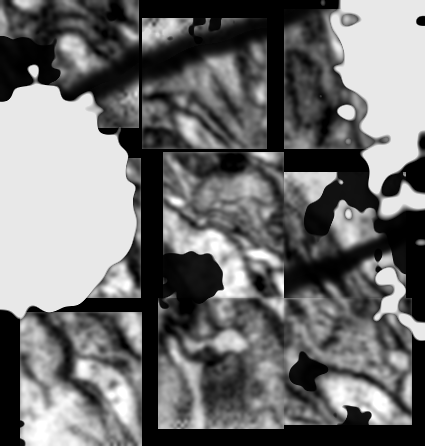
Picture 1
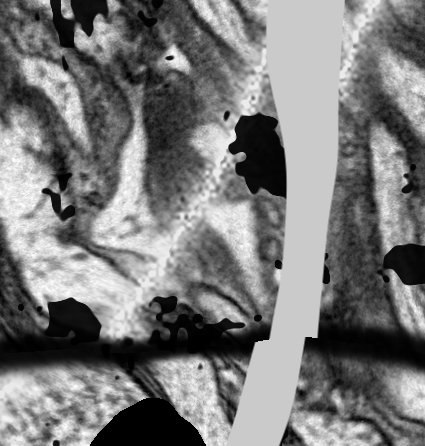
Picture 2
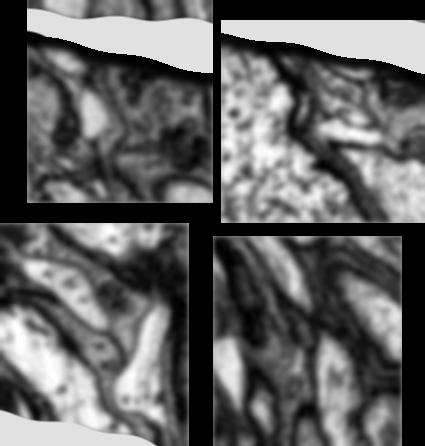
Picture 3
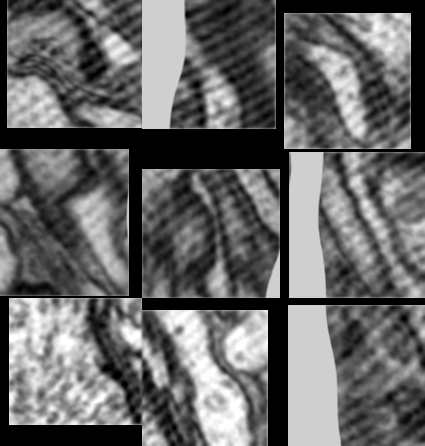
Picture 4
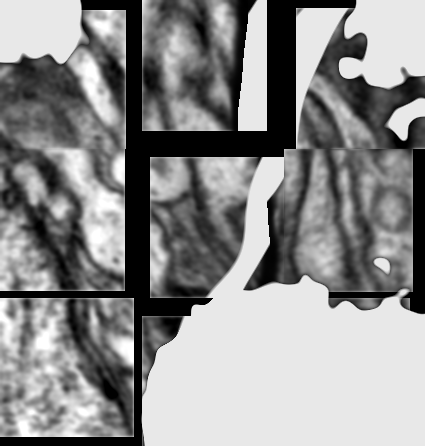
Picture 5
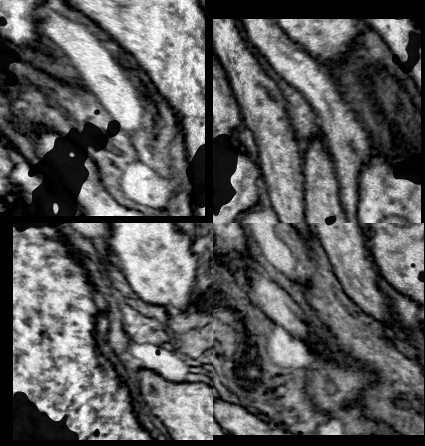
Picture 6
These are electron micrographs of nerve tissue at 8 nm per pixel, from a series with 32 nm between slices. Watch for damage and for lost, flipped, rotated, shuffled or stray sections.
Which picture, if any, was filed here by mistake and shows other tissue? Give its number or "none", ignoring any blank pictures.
none

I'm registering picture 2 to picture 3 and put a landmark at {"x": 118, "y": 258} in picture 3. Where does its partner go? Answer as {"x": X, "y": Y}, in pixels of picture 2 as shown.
{"x": 103, "y": 71}

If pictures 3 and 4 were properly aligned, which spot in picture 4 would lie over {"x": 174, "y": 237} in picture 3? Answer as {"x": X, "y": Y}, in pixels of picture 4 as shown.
{"x": 178, "y": 177}

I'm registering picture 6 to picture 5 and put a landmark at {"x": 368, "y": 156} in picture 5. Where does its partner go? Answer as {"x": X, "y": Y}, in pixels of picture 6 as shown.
{"x": 379, "y": 184}

